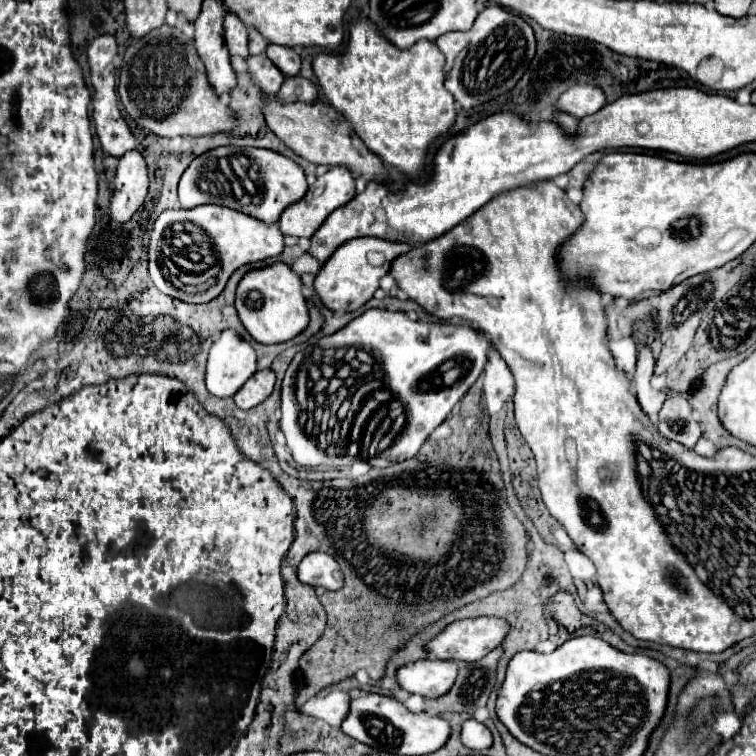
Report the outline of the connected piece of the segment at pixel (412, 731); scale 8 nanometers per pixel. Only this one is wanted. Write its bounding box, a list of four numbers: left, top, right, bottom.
[342,693,450,755]

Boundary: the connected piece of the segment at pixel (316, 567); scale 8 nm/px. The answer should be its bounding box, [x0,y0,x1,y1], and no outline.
[298,551,344,591]

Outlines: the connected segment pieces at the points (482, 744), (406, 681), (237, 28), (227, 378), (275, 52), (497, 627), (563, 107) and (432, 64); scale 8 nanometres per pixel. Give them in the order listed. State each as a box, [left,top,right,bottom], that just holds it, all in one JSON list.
[[460,719,492,751],[396,659,458,697],[224,13,248,57],[206,329,256,397],[266,43,300,75],[426,617,506,661],[552,85,606,119],[316,19,456,177]]

